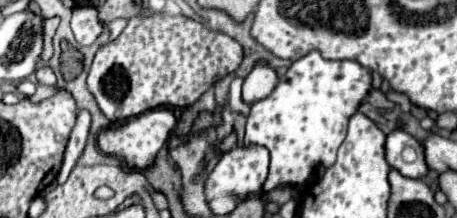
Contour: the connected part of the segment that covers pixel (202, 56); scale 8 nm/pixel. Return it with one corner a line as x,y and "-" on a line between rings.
132,16
124,32
96,52
88,74
88,90
100,112
112,122
124,122
158,106
192,106
216,80
242,62
242,46
230,36
208,30
186,16

